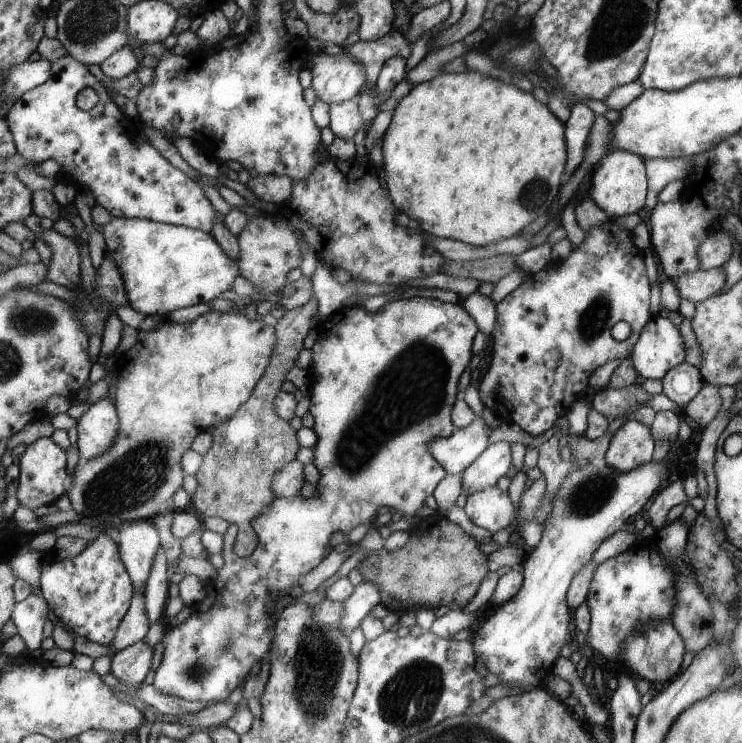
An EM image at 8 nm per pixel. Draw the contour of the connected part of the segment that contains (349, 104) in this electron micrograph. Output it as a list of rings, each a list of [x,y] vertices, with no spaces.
[[[352,98],[347,101],[329,104],[331,116],[329,127],[336,137],[353,140],[362,122],[358,101],[358,98]]]

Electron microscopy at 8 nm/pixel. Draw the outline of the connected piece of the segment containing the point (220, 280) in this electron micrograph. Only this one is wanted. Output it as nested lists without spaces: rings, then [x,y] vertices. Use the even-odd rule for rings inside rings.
[[[114,217],[113,220],[102,226],[104,229],[104,238],[106,243],[106,254],[113,258],[116,264],[119,265],[120,272],[123,274],[125,280],[125,286],[127,290],[127,297],[129,298],[129,305],[138,312],[148,317],[153,314],[169,315],[173,310],[178,308],[184,308],[185,306],[192,306],[201,302],[209,303],[211,299],[218,298],[222,292],[228,290],[230,284],[234,282],[234,279],[240,275],[239,260],[230,256],[228,252],[224,252],[224,248],[221,248],[219,242],[211,233],[205,233],[193,228],[181,227],[178,225],[169,225],[158,221],[151,221],[148,219],[137,219],[134,217]]]

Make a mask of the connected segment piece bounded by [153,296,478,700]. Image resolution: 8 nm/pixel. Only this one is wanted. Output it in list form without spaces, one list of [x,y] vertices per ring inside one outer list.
[[[410,297],[409,299],[401,299],[396,301],[389,301],[382,306],[376,314],[368,310],[354,305],[352,307],[345,307],[336,311],[331,317],[324,321],[320,321],[315,330],[317,331],[317,341],[311,348],[312,351],[312,366],[309,370],[311,378],[311,390],[307,394],[310,397],[309,411],[314,417],[315,423],[313,429],[316,431],[318,442],[314,445],[314,459],[312,463],[315,464],[319,470],[320,478],[316,484],[315,495],[312,498],[304,498],[301,495],[284,498],[276,497],[271,506],[264,511],[262,515],[256,515],[251,520],[257,536],[258,544],[250,556],[240,557],[234,553],[234,541],[236,534],[238,534],[238,525],[232,523],[229,529],[223,534],[223,551],[221,552],[224,558],[224,565],[220,568],[211,582],[208,582],[207,595],[200,604],[192,608],[191,615],[181,624],[171,625],[166,624],[164,636],[164,651],[162,652],[162,660],[158,670],[154,674],[153,685],[164,693],[178,696],[186,700],[202,700],[202,698],[228,698],[228,694],[238,688],[240,684],[246,682],[248,672],[252,670],[252,666],[256,662],[262,662],[264,654],[271,650],[271,644],[274,643],[275,628],[268,628],[274,626],[277,614],[274,612],[274,604],[278,602],[279,594],[286,594],[290,590],[290,586],[294,586],[301,576],[306,572],[310,572],[312,568],[318,566],[331,552],[330,537],[334,532],[342,532],[348,534],[352,528],[356,528],[359,524],[376,525],[376,516],[380,508],[388,506],[388,508],[395,508],[410,520],[411,529],[422,520],[417,514],[418,510],[424,506],[424,500],[433,494],[434,489],[438,483],[447,474],[447,469],[443,467],[432,456],[431,444],[436,442],[439,438],[448,438],[455,434],[455,424],[450,420],[450,412],[452,406],[456,402],[456,388],[458,388],[458,380],[462,376],[462,372],[466,370],[468,362],[472,360],[472,340],[478,332],[478,325],[476,321],[468,314],[468,311],[457,303],[445,303],[439,299],[431,297]]]

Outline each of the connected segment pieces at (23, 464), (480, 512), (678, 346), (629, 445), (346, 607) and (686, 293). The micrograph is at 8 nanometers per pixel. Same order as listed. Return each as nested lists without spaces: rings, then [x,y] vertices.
[[[42,437],[29,444],[21,455],[19,463],[19,487],[17,499],[25,507],[34,510],[53,502],[64,494],[66,480],[66,451],[56,446],[52,437]]]
[[[497,484],[468,495],[463,509],[476,526],[491,533],[509,527],[518,512],[508,491],[501,490]]]
[[[656,314],[643,328],[630,358],[645,379],[662,379],[671,368],[684,362],[684,338],[668,318]]]
[[[630,418],[611,436],[605,461],[620,472],[632,471],[652,461],[655,441],[651,427]]]
[[[363,580],[343,602],[343,617],[337,627],[350,638],[352,631],[361,624],[361,620],[369,614],[369,610],[380,602],[380,587],[373,582]]]
[[[721,265],[705,271],[686,273],[672,280],[676,282],[679,296],[697,305],[720,293],[724,288],[725,278],[724,268]]]

